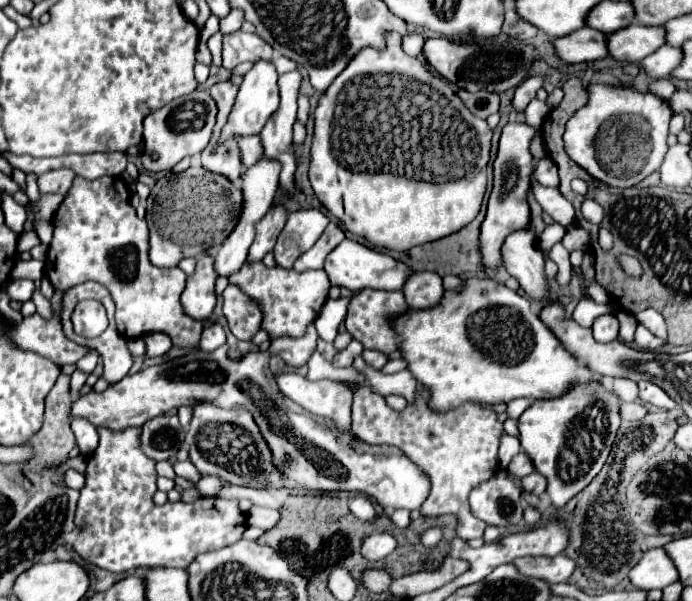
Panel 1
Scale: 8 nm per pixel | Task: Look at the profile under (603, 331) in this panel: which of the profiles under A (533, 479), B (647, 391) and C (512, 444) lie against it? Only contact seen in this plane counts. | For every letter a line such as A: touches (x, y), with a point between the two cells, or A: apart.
A: apart
B: apart
C: apart

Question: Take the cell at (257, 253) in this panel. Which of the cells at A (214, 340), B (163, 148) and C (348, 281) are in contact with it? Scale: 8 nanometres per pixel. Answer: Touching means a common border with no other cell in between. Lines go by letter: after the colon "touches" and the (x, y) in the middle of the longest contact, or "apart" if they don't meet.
A: apart
B: apart
C: apart

